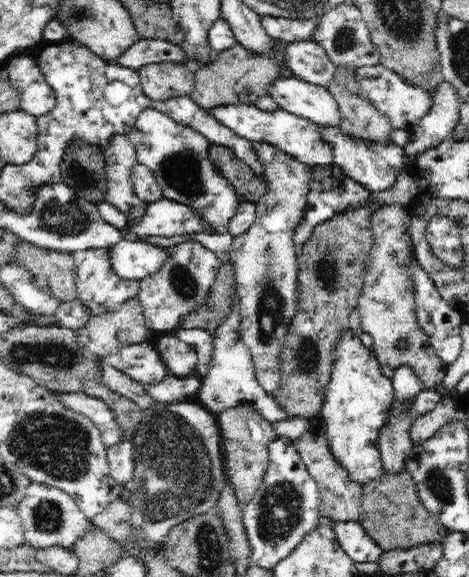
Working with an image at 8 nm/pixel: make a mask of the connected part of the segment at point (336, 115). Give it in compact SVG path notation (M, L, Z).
M279 76L270 83L269 95L283 110L323 125L340 125L340 111L333 94L296 76Z

